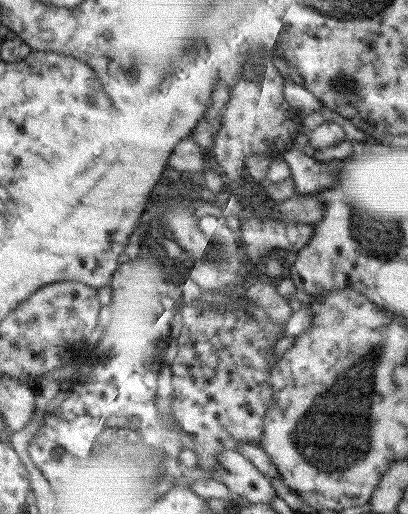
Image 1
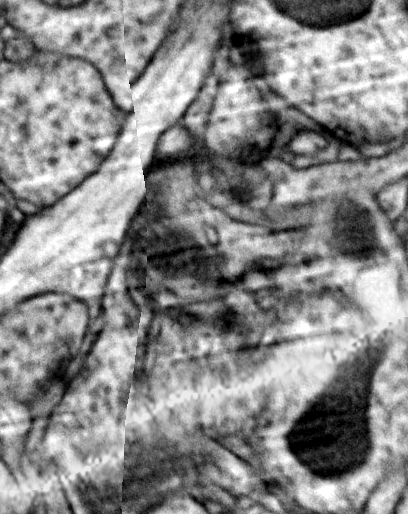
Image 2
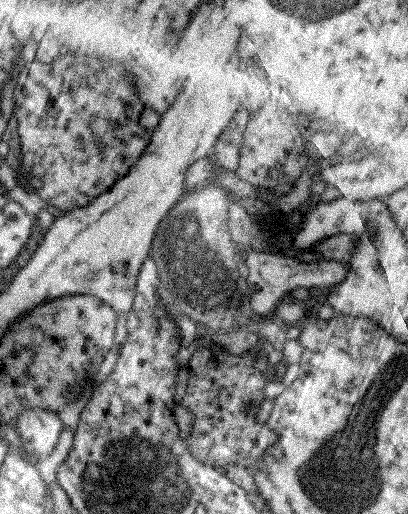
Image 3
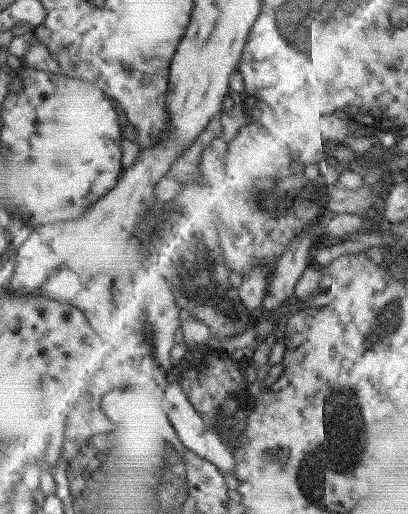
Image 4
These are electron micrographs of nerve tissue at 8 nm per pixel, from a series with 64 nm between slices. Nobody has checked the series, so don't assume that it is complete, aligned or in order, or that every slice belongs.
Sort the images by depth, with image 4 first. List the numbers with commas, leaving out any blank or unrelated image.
4, 3, 2, 1

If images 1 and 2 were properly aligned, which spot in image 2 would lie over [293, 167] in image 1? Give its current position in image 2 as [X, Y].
[269, 174]

